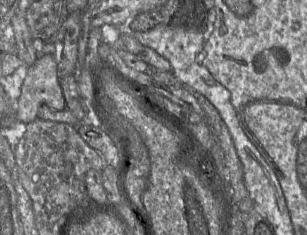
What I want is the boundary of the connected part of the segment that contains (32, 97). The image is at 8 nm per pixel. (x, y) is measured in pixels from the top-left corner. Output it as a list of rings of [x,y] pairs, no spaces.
[[[41,54],[32,66],[28,66],[27,76],[22,85],[21,96],[16,104],[16,118],[29,124],[38,119],[40,107],[47,106],[57,111],[66,109],[66,102],[58,79],[58,63],[52,54]]]

